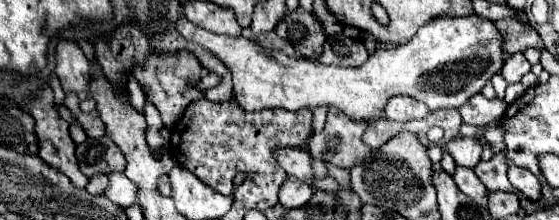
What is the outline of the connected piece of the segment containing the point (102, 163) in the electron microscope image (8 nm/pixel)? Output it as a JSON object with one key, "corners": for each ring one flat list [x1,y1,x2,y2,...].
{"corners":[[104,135,102,139,86,139,82,145,76,147,76,157,80,171,86,177,94,173,110,173,110,171,124,171,126,159,122,151,118,151,116,143]]}

